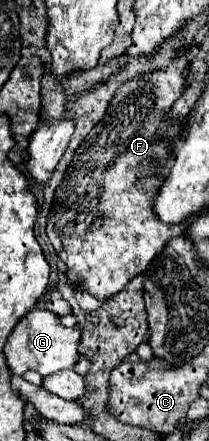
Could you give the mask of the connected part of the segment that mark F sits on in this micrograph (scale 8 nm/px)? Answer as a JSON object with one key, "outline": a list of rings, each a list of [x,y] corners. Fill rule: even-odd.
{"outline":[[[181,48],[165,70],[153,70],[147,76],[127,80],[113,100],[101,122],[93,126],[83,144],[77,148],[63,182],[55,190],[55,200],[47,220],[47,236],[67,266],[69,280],[79,280],[101,302],[121,292],[127,280],[141,274],[147,264],[177,236],[177,224],[163,224],[153,212],[155,198],[165,182],[165,170],[175,160],[175,150],[185,142],[185,122],[169,120],[173,102],[185,90],[185,72],[189,70],[187,50]]]}

